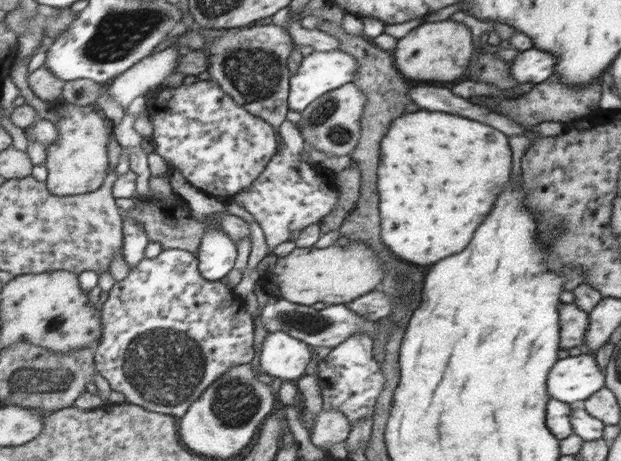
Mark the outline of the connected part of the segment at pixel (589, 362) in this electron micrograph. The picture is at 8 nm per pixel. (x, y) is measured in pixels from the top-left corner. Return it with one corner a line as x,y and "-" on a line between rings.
587,351
577,356
564,355
554,364
547,384
549,398
573,407
605,386
605,368

